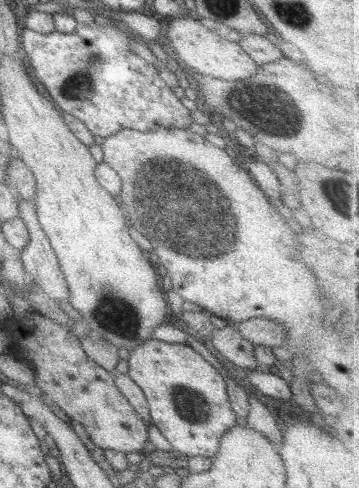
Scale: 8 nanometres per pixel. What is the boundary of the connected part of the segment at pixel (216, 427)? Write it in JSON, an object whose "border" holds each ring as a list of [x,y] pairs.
{"border":[[[152,336],[129,352],[126,375],[139,386],[147,401],[151,425],[169,441],[171,450],[187,457],[213,457],[219,438],[235,425],[225,381],[188,344],[169,344]]]}

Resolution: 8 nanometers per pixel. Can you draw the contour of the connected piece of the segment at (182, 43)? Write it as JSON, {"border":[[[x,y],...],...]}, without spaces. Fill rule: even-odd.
{"border":[[[181,18],[163,23],[161,36],[167,37],[173,47],[173,57],[189,72],[195,72],[225,81],[243,80],[259,70],[259,65],[238,45],[209,30],[195,18]]]}

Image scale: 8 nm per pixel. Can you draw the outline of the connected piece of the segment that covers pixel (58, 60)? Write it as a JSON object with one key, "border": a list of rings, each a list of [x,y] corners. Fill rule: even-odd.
{"border":[[[97,22],[90,25],[77,23],[71,34],[51,31],[39,34],[27,27],[20,28],[20,50],[28,60],[33,76],[47,90],[56,109],[83,122],[94,136],[105,139],[122,129],[154,132],[162,128],[187,129],[193,122],[190,111],[181,104],[172,90],[159,77],[156,68],[139,55],[129,51],[131,34],[115,22]]]}

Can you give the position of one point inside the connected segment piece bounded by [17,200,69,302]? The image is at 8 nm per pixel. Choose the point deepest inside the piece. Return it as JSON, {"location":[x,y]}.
{"location":[40,265]}

